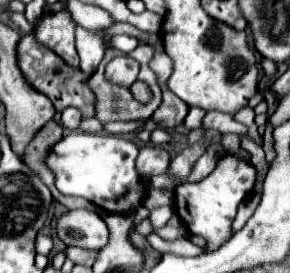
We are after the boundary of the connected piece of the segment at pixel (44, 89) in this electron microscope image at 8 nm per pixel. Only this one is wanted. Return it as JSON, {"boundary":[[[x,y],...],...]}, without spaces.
{"boundary":[[[26,34],[20,44],[18,44],[18,64],[20,70],[24,74],[24,78],[30,82],[30,86],[38,92],[42,92],[44,96],[48,96],[56,108],[56,112],[62,112],[66,106],[74,106],[82,112],[84,118],[94,116],[96,112],[96,96],[92,94],[90,86],[88,86],[88,78],[90,74],[82,74],[80,68],[72,68],[66,62],[62,62],[62,58],[56,56],[56,52],[48,50],[46,46],[40,46],[40,42],[36,42],[34,34]]]}

